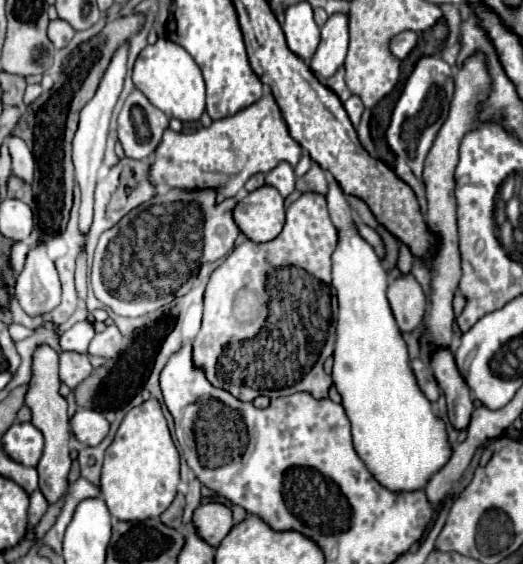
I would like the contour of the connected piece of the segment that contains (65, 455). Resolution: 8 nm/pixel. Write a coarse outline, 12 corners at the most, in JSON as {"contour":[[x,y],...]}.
{"contour":[[58,353],[32,357],[26,405],[44,435],[40,491],[68,489],[70,417],[60,395]]}

